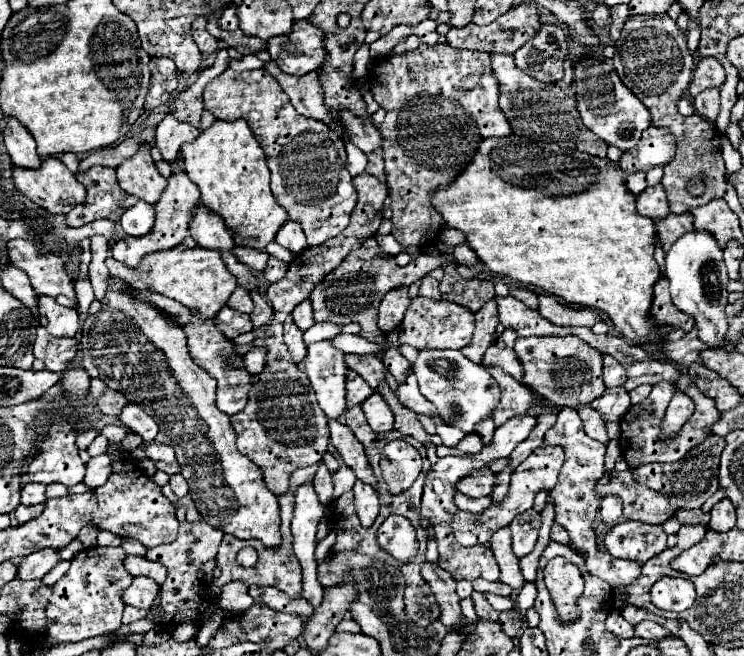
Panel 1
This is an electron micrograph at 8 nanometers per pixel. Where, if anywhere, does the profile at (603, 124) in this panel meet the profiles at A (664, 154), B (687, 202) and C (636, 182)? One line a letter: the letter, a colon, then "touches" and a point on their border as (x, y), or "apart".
A: touches (639, 139)
B: touches (632, 91)
C: apart

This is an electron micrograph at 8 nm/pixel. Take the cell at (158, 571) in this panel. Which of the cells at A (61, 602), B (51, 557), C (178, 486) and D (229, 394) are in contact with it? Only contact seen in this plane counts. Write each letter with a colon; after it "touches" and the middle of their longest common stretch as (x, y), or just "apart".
A: touches (126, 568)
B: apart
C: apart
D: apart

